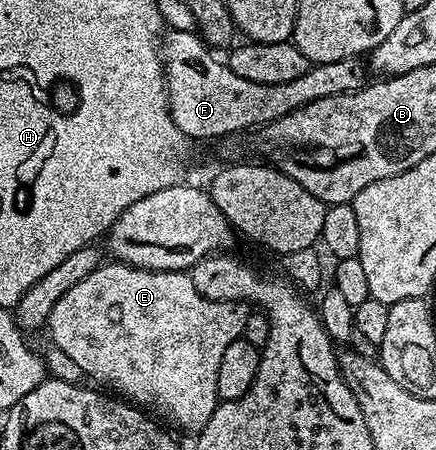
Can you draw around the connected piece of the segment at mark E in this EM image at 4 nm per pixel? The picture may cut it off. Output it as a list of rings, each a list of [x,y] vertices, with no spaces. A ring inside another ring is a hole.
[[[105,261],[55,301],[47,332],[54,345],[83,374],[90,375],[94,384],[152,413],[170,428],[196,433],[215,413],[219,402],[215,385],[223,352],[231,341],[244,336],[250,310],[245,301],[206,301],[195,289],[189,271],[148,271]]]

